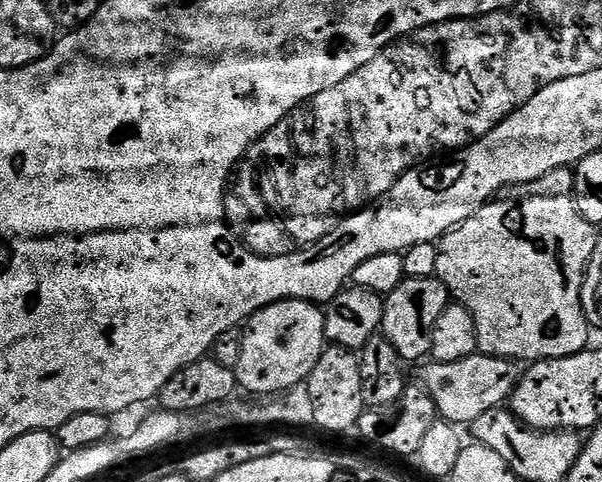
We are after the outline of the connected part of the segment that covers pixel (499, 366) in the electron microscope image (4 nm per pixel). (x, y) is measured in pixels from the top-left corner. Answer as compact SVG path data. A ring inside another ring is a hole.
M480 353L463 361L429 361L425 365L419 379L420 386L425 387L431 401L435 401L438 416L454 425L471 425L475 417L487 413L487 409L502 406L512 396L523 374L522 364L516 359L500 359Z

